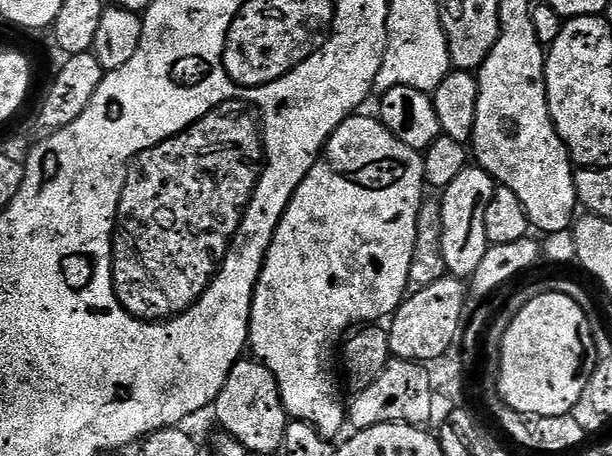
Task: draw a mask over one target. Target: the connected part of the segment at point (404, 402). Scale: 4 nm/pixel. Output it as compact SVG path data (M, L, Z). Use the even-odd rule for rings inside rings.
M392 358L368 388L352 396L353 400L351 398L347 405L347 421L355 431L384 424L426 426L430 424L434 396L427 365L419 361Z

